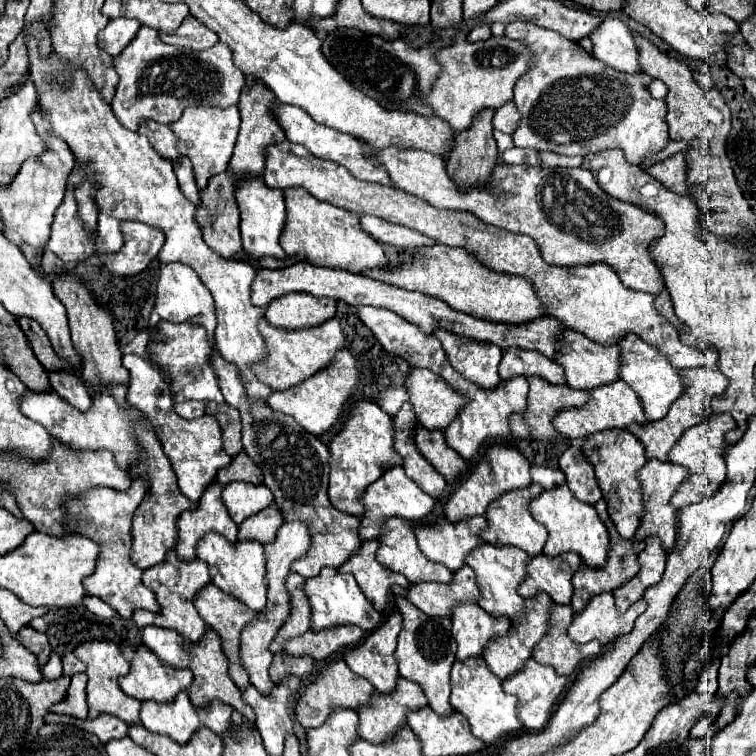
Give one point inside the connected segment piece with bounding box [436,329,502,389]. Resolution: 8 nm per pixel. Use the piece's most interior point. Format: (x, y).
(478, 362)

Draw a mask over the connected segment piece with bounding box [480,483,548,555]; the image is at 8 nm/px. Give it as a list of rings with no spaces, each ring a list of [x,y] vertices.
[[[532,483],[532,485],[516,489],[516,491],[506,491],[504,495],[500,495],[500,499],[492,501],[484,515],[488,519],[488,531],[482,531],[480,537],[492,545],[514,545],[514,547],[524,549],[528,555],[540,555],[548,533],[544,531],[544,527],[540,523],[534,521],[534,517],[530,515],[530,509],[528,509],[530,501],[536,495],[540,495],[540,491],[542,491],[542,487],[538,483]]]

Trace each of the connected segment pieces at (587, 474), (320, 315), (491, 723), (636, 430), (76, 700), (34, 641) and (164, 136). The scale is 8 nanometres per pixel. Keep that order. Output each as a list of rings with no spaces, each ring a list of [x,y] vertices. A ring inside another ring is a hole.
[[[564,453],[560,457],[560,469],[566,475],[566,483],[570,487],[570,491],[576,495],[576,499],[594,505],[600,497],[602,491],[598,487],[598,481],[594,477],[594,467],[588,461],[588,471],[582,471],[582,461],[574,457],[568,457],[568,453]]]
[[[290,293],[274,299],[266,307],[266,319],[274,327],[282,329],[304,329],[318,327],[332,319],[336,313],[336,301],[330,297],[316,299],[306,293]]]
[[[482,657],[480,659],[466,659],[464,663],[456,661],[452,667],[452,681],[450,683],[452,683],[452,695],[450,695],[452,707],[468,719],[472,733],[476,737],[480,737],[484,743],[498,745],[508,735],[522,729],[522,723],[516,715],[518,699],[514,695],[504,693],[500,679],[496,675],[492,675],[492,671],[488,669],[488,665],[484,663]]]
[[[692,367],[692,369],[682,369],[680,375],[684,375],[684,381],[688,383],[688,387],[684,387],[682,399],[672,403],[672,407],[668,409],[668,415],[664,419],[658,419],[658,421],[648,421],[646,427],[628,427],[628,431],[634,433],[642,441],[648,459],[668,461],[668,453],[676,445],[680,435],[686,429],[694,427],[706,419],[706,399],[722,393],[724,387],[728,387],[728,379],[720,371],[708,371],[704,367]]]
[[[78,673],[76,677],[72,677],[72,683],[66,691],[66,697],[52,705],[54,713],[62,713],[62,715],[72,715],[78,719],[84,719],[88,713],[88,705],[86,705],[86,673]]]
[[[22,627],[16,633],[16,639],[20,639],[20,643],[24,643],[24,647],[28,647],[28,651],[32,651],[36,655],[36,659],[38,659],[40,665],[46,665],[48,655],[52,651],[46,633],[38,633],[32,627]]]
[[[144,121],[138,129],[138,133],[147,136],[149,142],[152,143],[154,151],[158,155],[162,155],[164,159],[178,159],[178,151],[176,151],[176,137],[172,133],[172,129],[168,125],[160,125],[156,121]]]

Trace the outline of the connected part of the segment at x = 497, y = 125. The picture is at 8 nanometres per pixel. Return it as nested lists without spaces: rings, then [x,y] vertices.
[[[510,101],[510,103],[506,103],[504,107],[498,107],[492,123],[494,123],[494,129],[512,135],[512,133],[516,131],[518,123],[520,123],[520,113],[518,113],[518,109],[516,109],[516,103]]]

